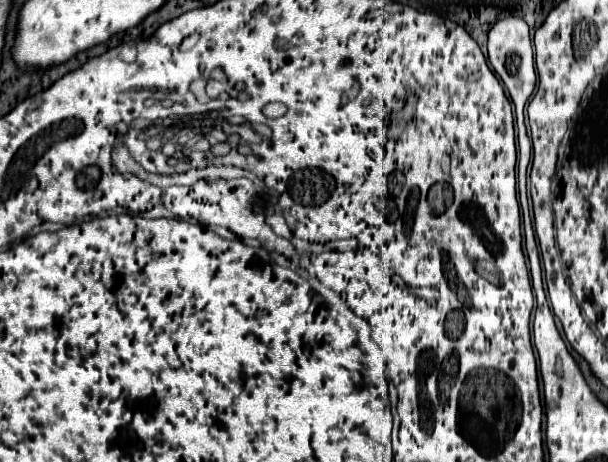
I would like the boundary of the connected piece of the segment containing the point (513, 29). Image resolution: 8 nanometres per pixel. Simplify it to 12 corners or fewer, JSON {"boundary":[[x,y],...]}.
{"boundary":[[520,17],[488,31],[488,61],[516,107],[518,165],[532,141],[522,115],[537,84],[529,27]]}

